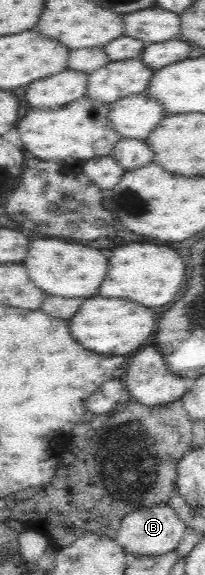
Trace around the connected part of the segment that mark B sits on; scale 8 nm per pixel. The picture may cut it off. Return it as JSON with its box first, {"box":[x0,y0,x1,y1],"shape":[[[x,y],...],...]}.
{"box":[116,503,186,555],"shape":[[[157,503],[149,507],[132,510],[121,519],[116,533],[116,543],[122,547],[125,553],[135,555],[159,555],[173,551],[182,540],[186,525],[181,521],[177,512],[167,503]]]}

